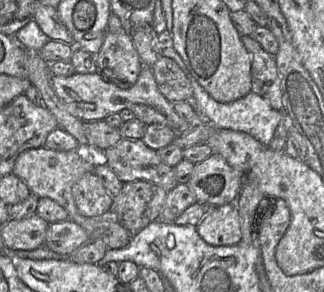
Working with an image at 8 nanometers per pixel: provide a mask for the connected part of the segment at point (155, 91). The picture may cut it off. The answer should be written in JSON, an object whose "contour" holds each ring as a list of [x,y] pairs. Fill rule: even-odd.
{"contour":[[[142,64],[136,83],[129,89],[122,89],[108,82],[98,71],[90,74],[75,73],[71,76],[53,75],[52,85],[68,112],[85,122],[104,120],[110,114],[129,109],[146,125],[160,124],[175,132],[183,132],[192,126],[175,112],[173,103],[162,95],[151,67],[145,64]]]}

